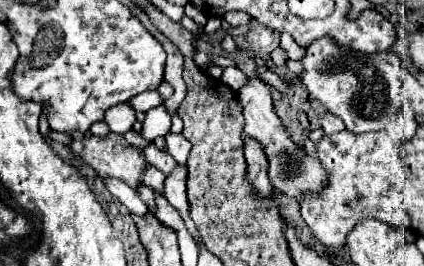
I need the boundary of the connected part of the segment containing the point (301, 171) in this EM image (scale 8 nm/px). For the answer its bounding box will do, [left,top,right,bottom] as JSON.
[238,79,328,199]

